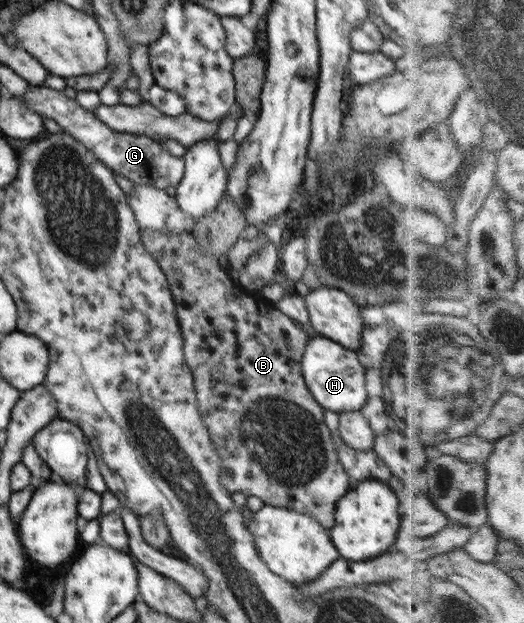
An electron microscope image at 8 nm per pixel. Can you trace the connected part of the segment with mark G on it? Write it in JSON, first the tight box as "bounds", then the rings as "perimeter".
{"bounds":[17,85,185,190],"perimeter":[[[45,85],[30,87],[23,95],[17,96],[18,101],[39,115],[45,114],[61,126],[64,132],[70,134],[78,142],[81,142],[88,150],[91,150],[98,160],[101,160],[112,172],[119,172],[122,176],[134,181],[136,185],[149,184],[159,189],[166,190],[167,186],[176,186],[185,173],[183,157],[176,157],[166,152],[160,142],[144,134],[121,133],[112,130],[105,122],[102,122],[93,112],[82,108],[76,99],[68,98],[63,91],[57,91]]]}

